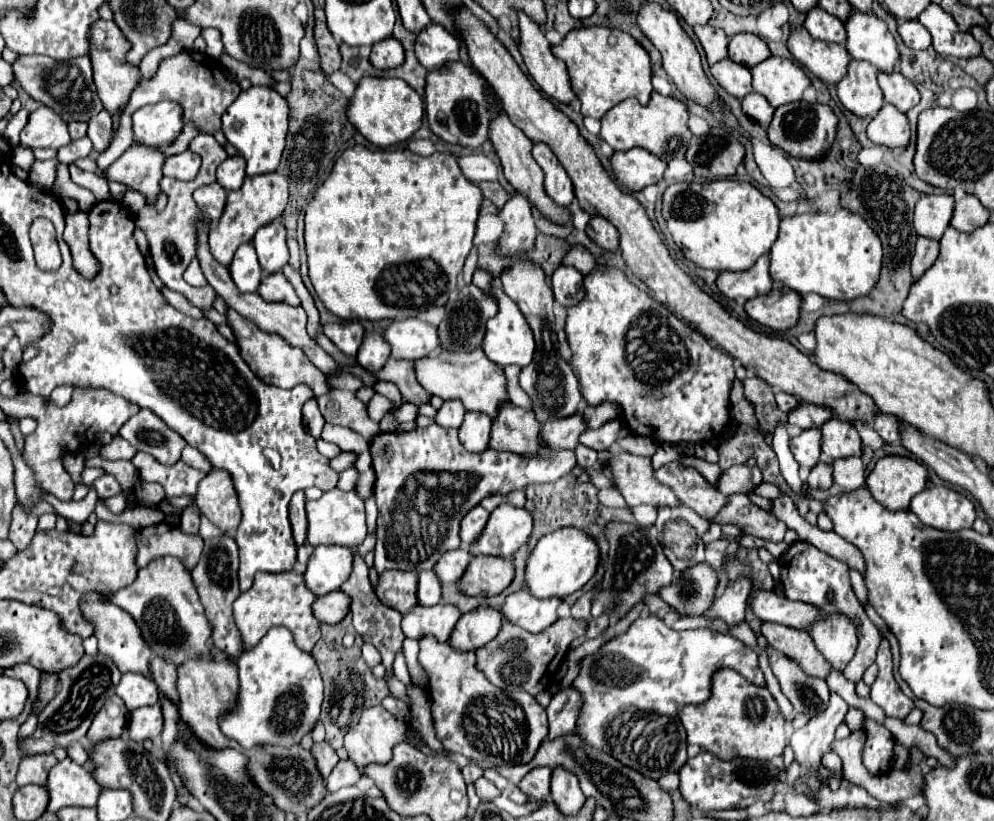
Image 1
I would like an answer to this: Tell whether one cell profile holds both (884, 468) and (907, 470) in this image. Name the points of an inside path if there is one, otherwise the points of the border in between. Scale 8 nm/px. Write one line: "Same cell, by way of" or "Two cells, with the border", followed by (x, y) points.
Same cell, by way of (896, 468)

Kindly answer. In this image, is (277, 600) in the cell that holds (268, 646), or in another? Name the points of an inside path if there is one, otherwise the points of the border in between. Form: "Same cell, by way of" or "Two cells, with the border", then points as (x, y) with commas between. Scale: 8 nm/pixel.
Two cells, with the border (246, 648), (255, 647), (269, 632), (269, 629), (283, 626), (291, 630), (299, 649), (305, 650), (307, 653), (311, 652)

